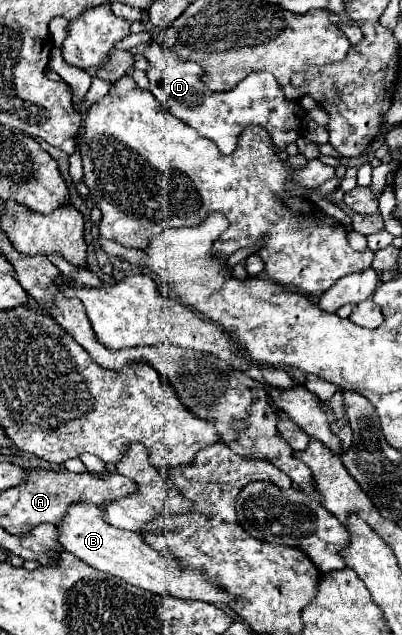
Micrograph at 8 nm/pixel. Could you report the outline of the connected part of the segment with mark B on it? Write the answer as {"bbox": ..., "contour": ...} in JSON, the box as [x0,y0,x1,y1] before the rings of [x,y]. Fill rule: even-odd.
{"bbox":[57,503,231,607],"contour":[[[91,503],[69,505],[67,517],[63,517],[63,521],[57,525],[57,533],[59,533],[59,545],[63,545],[67,553],[79,557],[83,563],[91,565],[93,569],[101,569],[103,573],[119,577],[135,587],[141,587],[159,595],[169,593],[171,597],[179,597],[179,599],[205,601],[205,603],[223,605],[223,607],[231,605],[231,595],[215,587],[205,573],[179,569],[173,557],[169,555],[165,557],[163,553],[157,553],[155,549],[151,549],[139,533],[111,527],[109,523],[101,519],[97,505],[91,505]]]}

